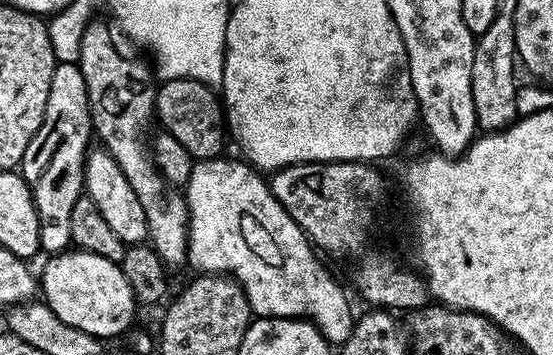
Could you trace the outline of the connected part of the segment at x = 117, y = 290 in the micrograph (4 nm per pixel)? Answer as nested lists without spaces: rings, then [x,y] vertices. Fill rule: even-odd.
[[[66,251],[50,256],[48,260],[45,270],[39,273],[39,293],[63,323],[71,323],[71,327],[79,327],[79,331],[102,339],[130,332],[135,315],[119,315],[119,311],[136,314],[139,306],[118,262],[80,251]]]

